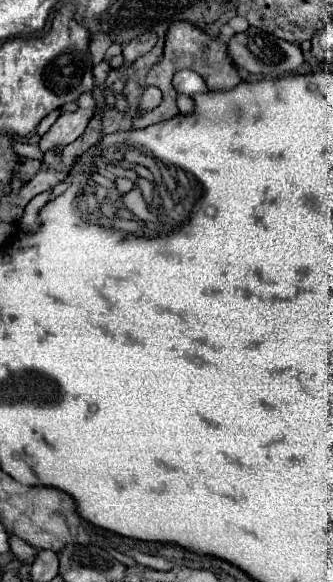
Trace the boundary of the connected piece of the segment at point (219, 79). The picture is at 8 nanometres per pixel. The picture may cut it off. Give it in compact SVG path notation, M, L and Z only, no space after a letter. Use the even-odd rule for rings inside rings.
M176 21L170 25L168 33L166 33L166 47L164 47L164 57L160 63L156 63L148 77L146 77L146 85L154 85L162 91L164 99L162 103L148 111L146 115L134 119L134 129L140 129L140 127L148 127L152 123L160 123L164 119L170 119L174 115L178 115L178 107L176 107L176 91L172 91L172 77L176 71L180 69L192 69L196 71L208 85L208 89L212 91L224 91L224 89L232 89L240 83L240 77L238 77L238 69L234 65L234 61L228 57L228 45L226 41L222 41L220 37L212 37L208 35L206 31L198 29L196 25L188 23L188 21Z

